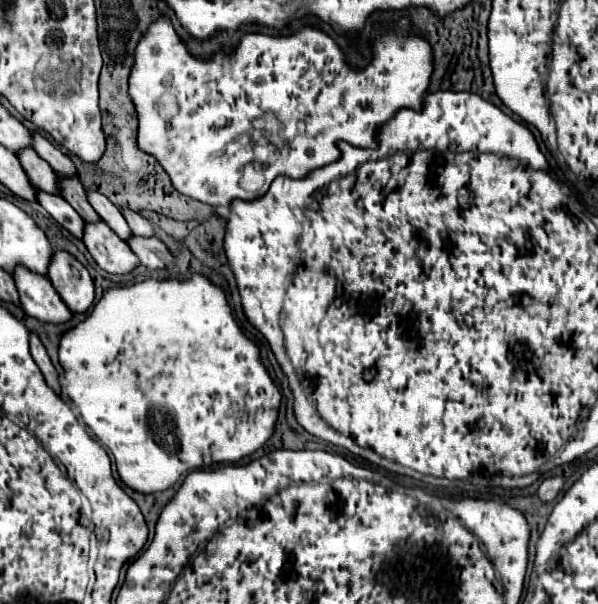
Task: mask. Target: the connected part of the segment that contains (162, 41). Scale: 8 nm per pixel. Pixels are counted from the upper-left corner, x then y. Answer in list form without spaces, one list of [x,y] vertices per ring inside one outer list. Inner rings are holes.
[[[160,17],[140,37],[134,49],[134,69],[130,69],[128,93],[138,113],[138,147],[154,155],[178,193],[216,209],[230,209],[234,199],[254,199],[254,193],[238,185],[248,163],[254,163],[252,167],[264,173],[266,187],[270,187],[280,175],[302,179],[310,171],[338,161],[338,141],[374,149],[378,147],[378,129],[390,121],[398,109],[422,111],[434,57],[430,57],[430,43],[420,31],[414,31],[410,17],[398,19],[390,31],[376,27],[370,45],[372,61],[356,69],[346,63],[344,51],[330,35],[314,25],[304,25],[290,35],[244,33],[234,51],[218,51],[202,59],[188,51],[186,43],[176,35],[172,21]],[[266,115],[274,115],[286,129],[280,135],[254,129],[252,123]]]

